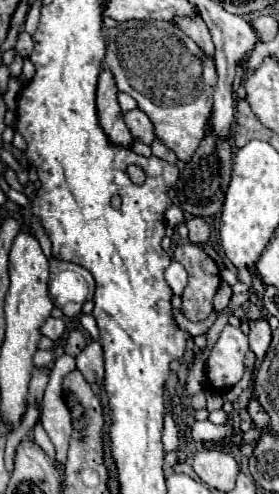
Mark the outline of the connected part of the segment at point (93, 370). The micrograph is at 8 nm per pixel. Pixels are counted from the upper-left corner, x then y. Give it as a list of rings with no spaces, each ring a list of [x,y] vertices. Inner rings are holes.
[[[90,341],[86,349],[76,357],[76,369],[84,375],[84,379],[92,383],[100,383],[104,377],[104,359],[102,347],[98,341]]]

